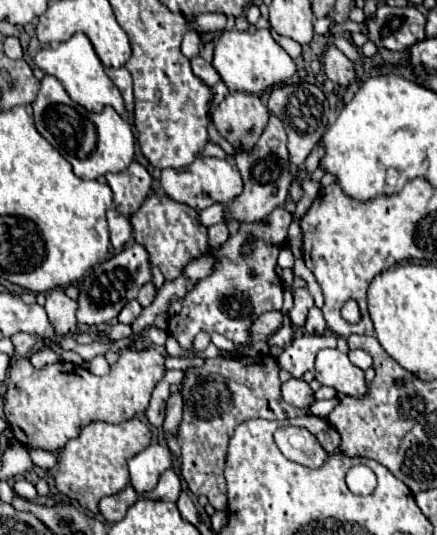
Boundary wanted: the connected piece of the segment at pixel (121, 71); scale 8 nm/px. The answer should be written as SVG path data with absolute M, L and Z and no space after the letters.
M117 67L117 69L107 69L109 79L119 87L123 99L125 99L125 109L129 113L133 113L133 81L131 81L131 73L125 67Z

